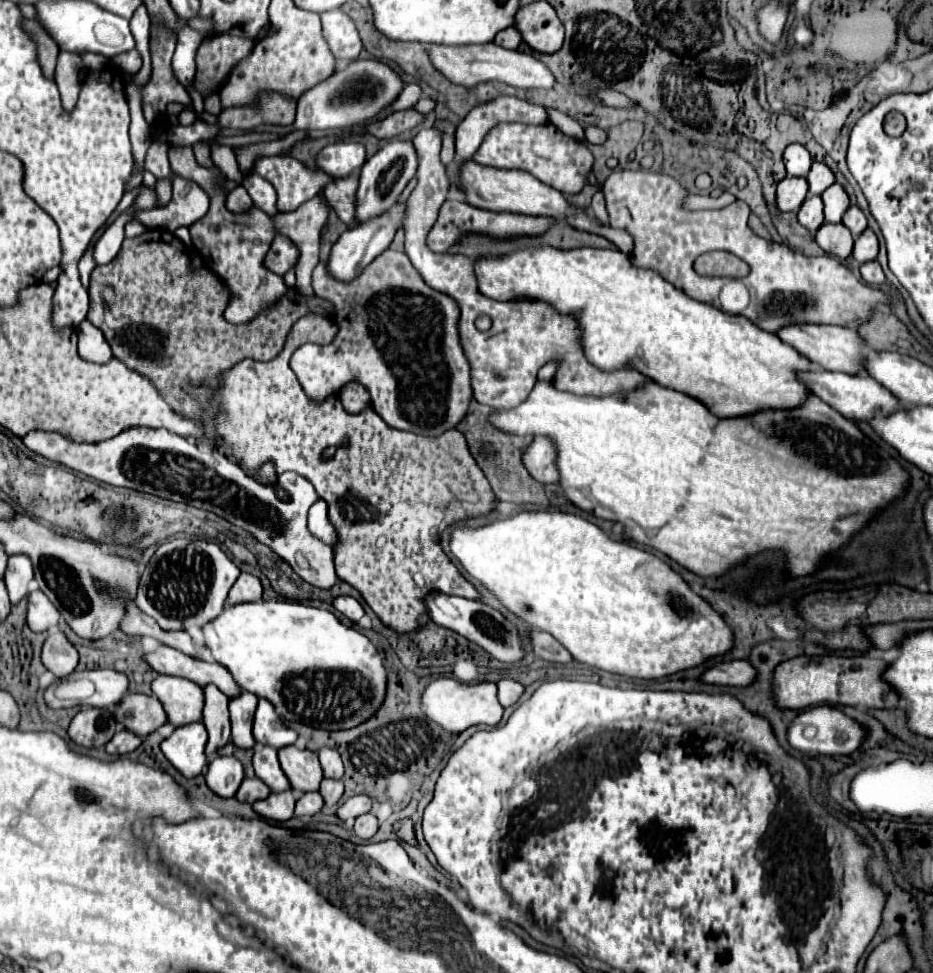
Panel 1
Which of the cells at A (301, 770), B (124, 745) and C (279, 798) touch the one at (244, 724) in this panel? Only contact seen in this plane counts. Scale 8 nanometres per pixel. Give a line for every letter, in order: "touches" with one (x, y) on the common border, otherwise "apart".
A: apart
B: apart
C: apart

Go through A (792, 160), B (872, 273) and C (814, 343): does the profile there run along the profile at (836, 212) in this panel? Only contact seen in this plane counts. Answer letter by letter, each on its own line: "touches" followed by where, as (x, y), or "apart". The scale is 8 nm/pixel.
A: apart
B: apart
C: apart

